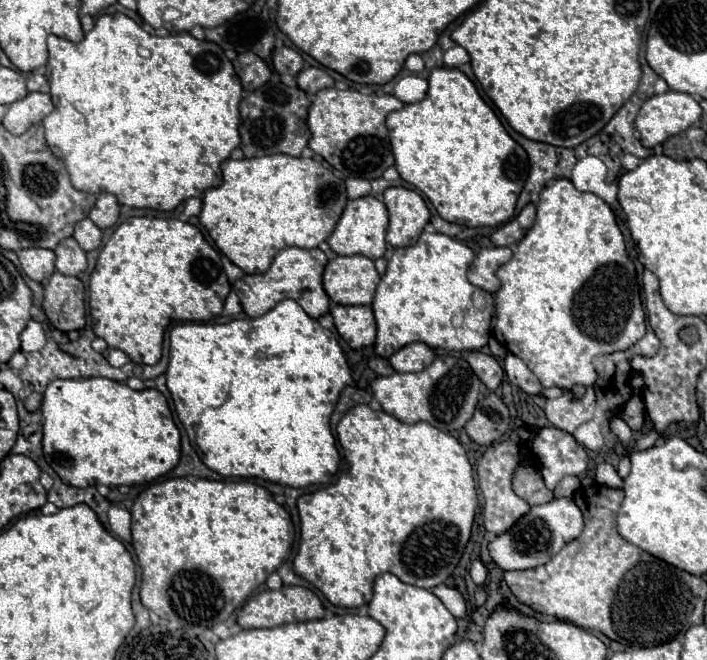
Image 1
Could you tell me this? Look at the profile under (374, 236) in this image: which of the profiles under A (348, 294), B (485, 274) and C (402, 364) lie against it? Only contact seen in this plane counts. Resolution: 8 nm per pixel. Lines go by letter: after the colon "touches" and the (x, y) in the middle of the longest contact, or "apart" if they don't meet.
A: touches (357, 254)
B: apart
C: apart

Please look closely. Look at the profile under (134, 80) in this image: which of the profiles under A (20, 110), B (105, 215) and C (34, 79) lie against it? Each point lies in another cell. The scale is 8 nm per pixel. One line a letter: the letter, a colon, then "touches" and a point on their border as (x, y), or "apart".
A: touches (52, 105)
B: touches (111, 194)
C: touches (47, 80)

